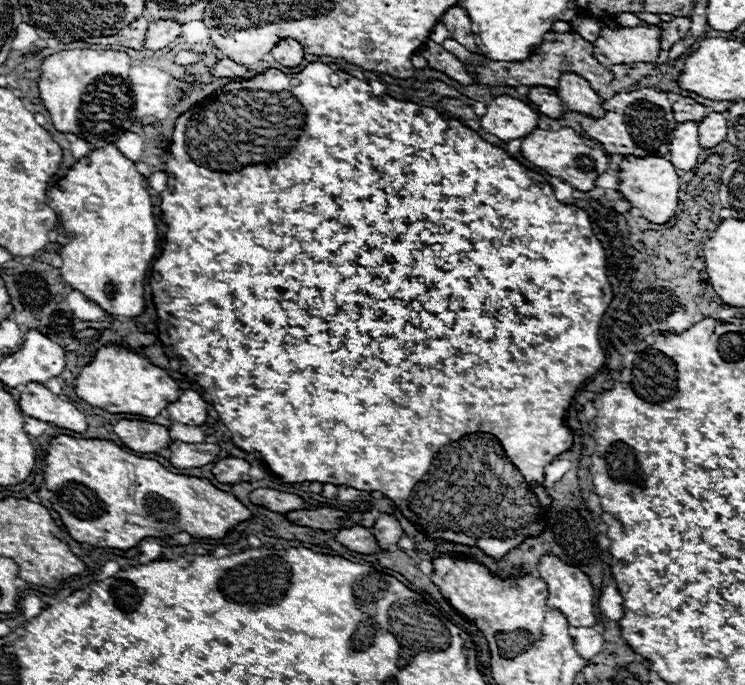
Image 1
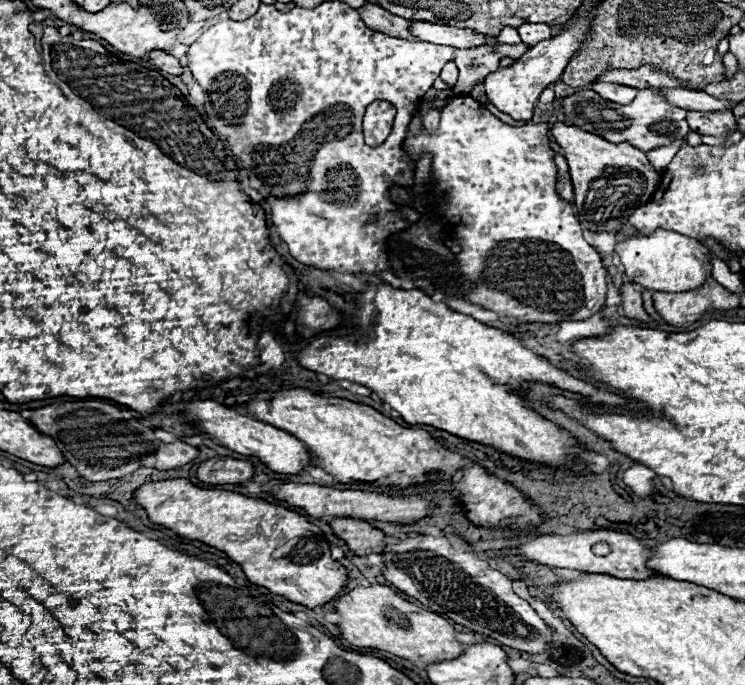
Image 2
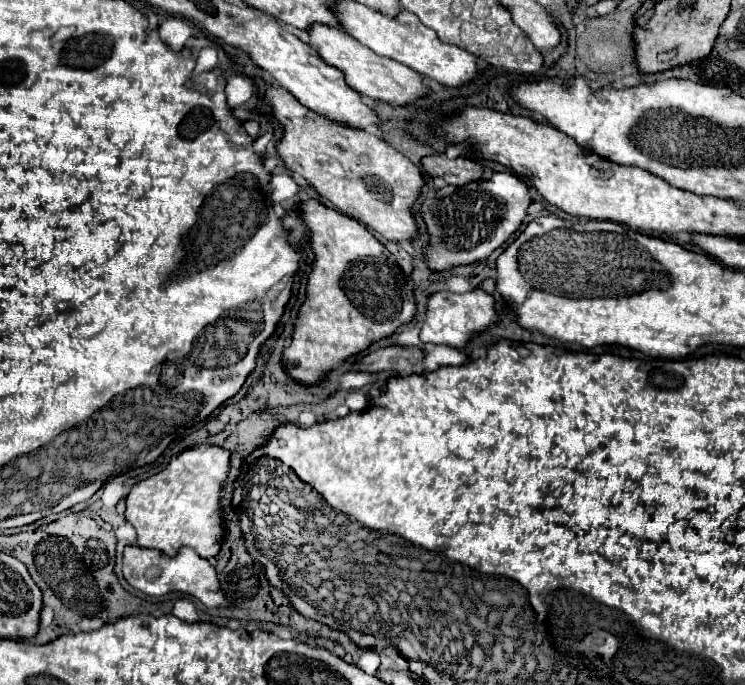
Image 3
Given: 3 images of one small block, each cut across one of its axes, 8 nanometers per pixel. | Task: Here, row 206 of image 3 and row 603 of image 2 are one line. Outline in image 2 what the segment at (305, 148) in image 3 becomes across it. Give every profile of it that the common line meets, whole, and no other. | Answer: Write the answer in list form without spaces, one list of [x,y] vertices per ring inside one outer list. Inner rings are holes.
[[[358,586],[352,592],[344,592],[338,600],[334,600],[334,610],[342,618],[338,626],[342,636],[354,646],[386,650],[420,666],[438,660],[454,660],[454,656],[460,656],[464,650],[464,646],[456,640],[454,626],[448,624],[448,620],[418,608],[388,586]]]

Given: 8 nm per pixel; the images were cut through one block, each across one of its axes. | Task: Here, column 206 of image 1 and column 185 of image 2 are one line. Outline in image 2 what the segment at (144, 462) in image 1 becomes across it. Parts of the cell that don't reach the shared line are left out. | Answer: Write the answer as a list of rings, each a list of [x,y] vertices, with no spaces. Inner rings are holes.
[[[184,478],[148,482],[134,492],[134,498],[148,512],[152,522],[174,530],[178,536],[200,540],[226,552],[242,566],[252,584],[264,586],[278,596],[308,608],[322,608],[346,590],[348,572],[330,556],[332,546],[322,530],[296,512],[236,492],[202,490]],[[290,538],[298,538],[298,564],[288,558],[272,558],[272,552]]]

